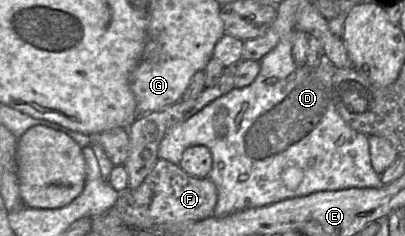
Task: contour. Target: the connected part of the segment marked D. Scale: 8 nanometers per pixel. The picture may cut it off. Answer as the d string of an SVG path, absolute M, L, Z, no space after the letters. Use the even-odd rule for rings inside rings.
M293 32L288 33L281 38L276 47L260 60L261 69L250 85L243 88L233 88L228 93L213 100L187 120L170 128L159 144L158 158L165 159L176 165L179 165L184 150L190 146L204 145L210 150L212 154L212 169L208 177L215 184L218 192L217 204L212 214L214 217L224 217L245 209L263 207L281 200L306 196L318 191L334 191L347 188L380 188L383 186L380 179L381 176L375 172L371 164L369 135L353 130L343 120L336 109L333 98L333 76L337 68L331 63L326 55L322 57L320 64L316 67L310 67L306 64L298 65L293 58L292 47ZM221 108L224 108L227 111L225 121L227 134L224 137L217 136L213 126L213 117Z

